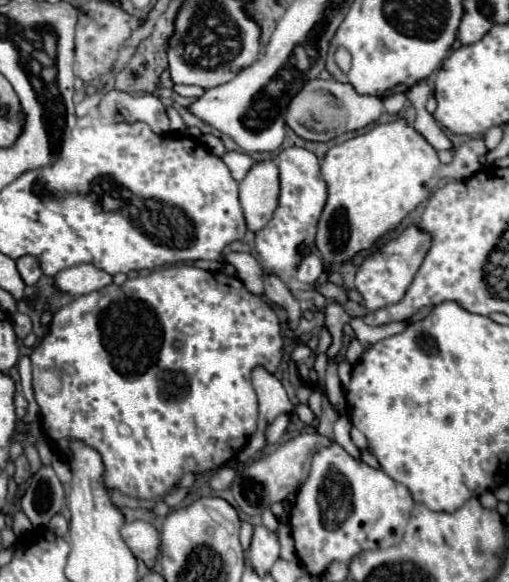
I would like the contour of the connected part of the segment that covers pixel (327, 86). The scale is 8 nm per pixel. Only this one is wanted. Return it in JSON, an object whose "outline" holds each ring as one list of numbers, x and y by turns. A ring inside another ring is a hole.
{"outline":[[313,79,291,99,285,123,307,141,331,141,337,135,347,131,363,129,369,123,375,123,383,113,383,101,375,95,359,95,351,83,339,83,335,79,323,81]]}

